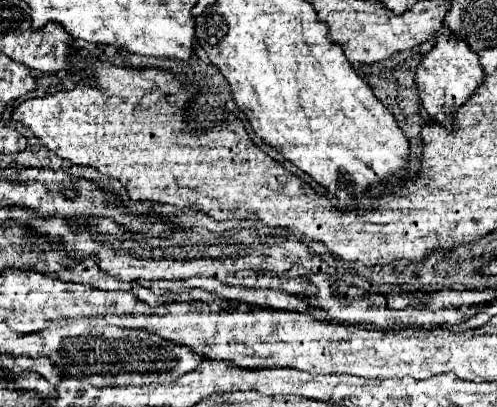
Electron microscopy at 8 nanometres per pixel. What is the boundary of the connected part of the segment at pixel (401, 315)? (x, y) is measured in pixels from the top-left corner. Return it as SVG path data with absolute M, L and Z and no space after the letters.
M328 280L318 284L318 295L316 297L306 297L306 301L316 307L318 311L324 311L328 317L334 321L342 323L372 323L380 329L394 327L394 325L458 325L462 319L472 317L480 307L460 307L460 309L444 309L444 311L426 311L426 307L412 307L412 309L388 309L384 305L382 295L370 295L370 293L358 293L358 291L348 291L346 299L336 295L336 287L330 285Z

